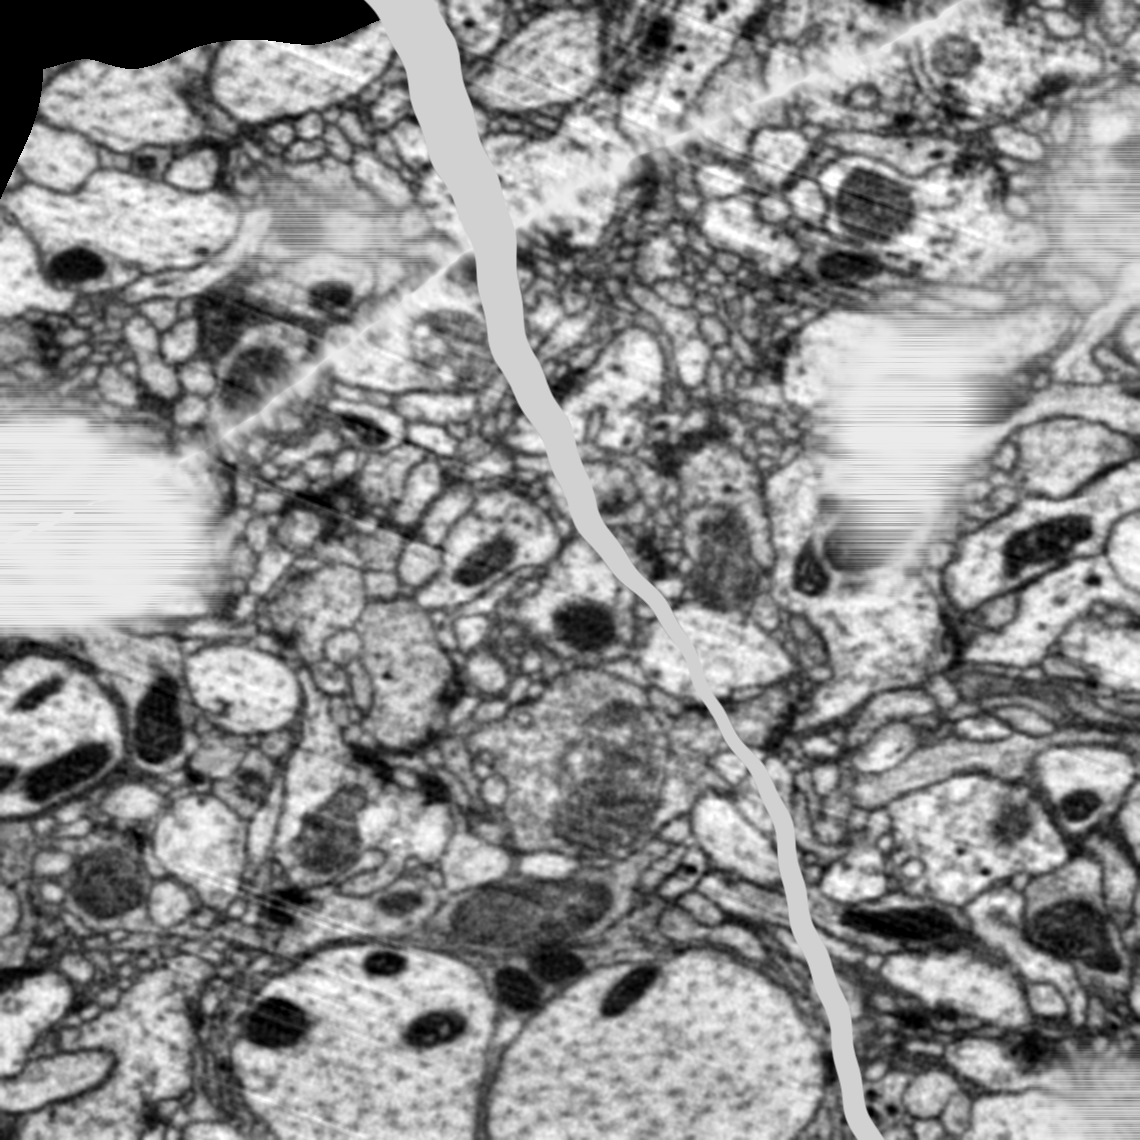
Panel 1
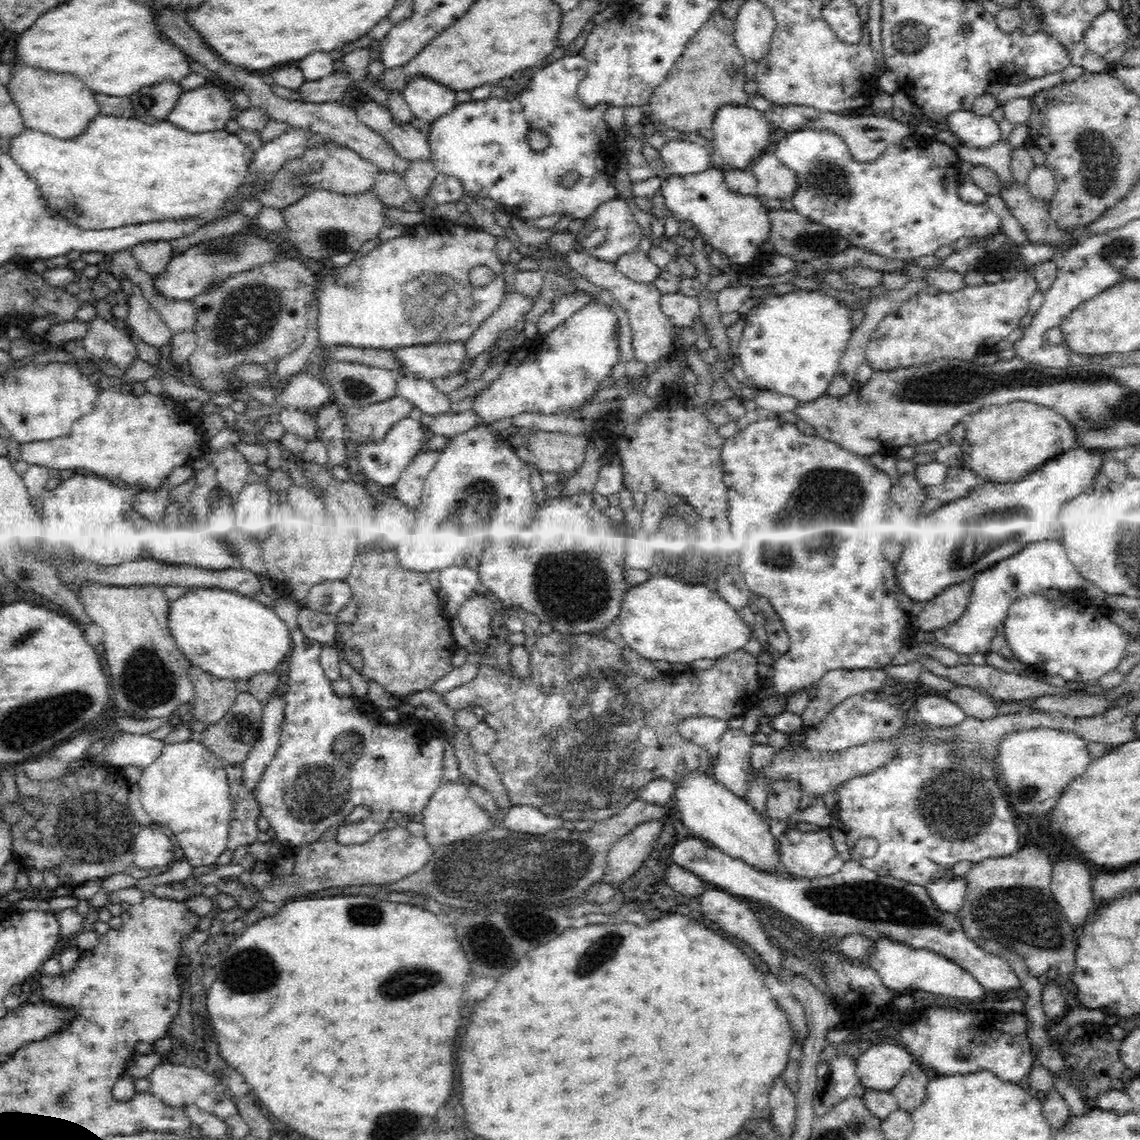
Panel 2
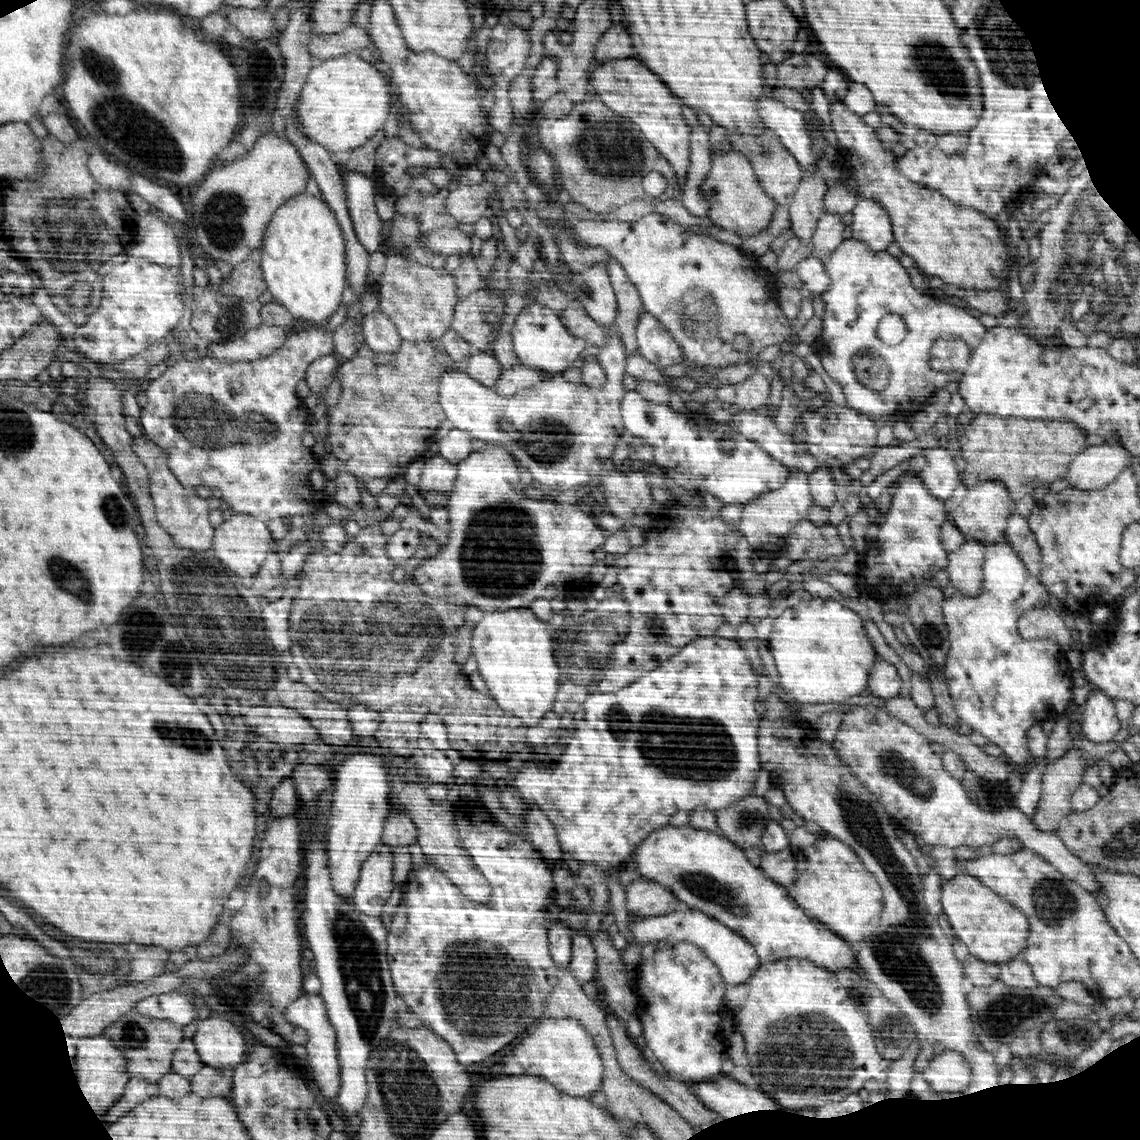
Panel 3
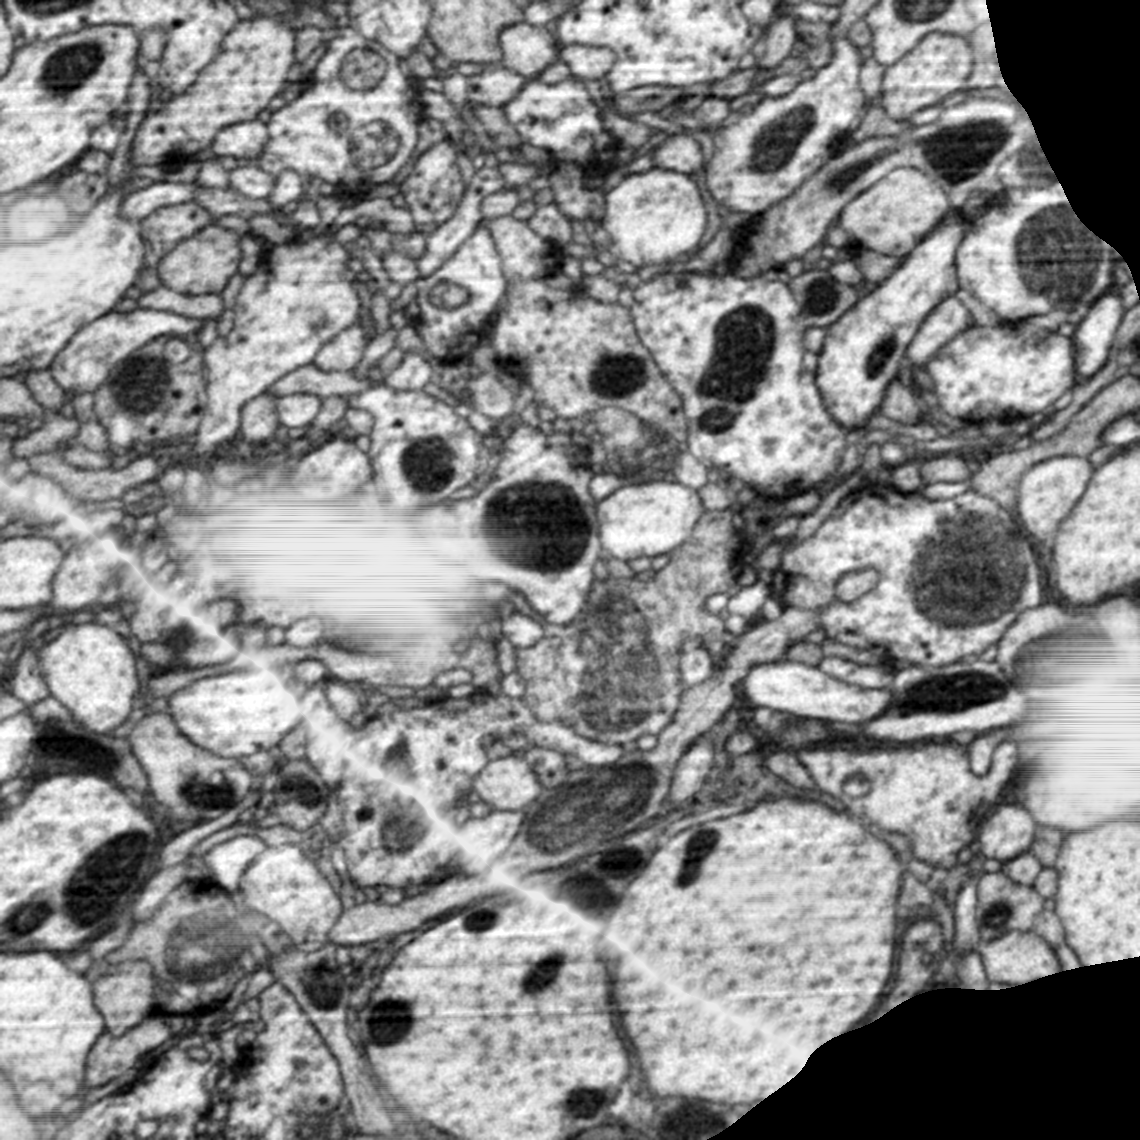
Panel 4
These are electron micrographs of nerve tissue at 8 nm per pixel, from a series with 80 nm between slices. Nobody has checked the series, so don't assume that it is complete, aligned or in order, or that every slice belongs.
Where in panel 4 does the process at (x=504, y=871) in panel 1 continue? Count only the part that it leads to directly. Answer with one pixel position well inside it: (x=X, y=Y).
(x=509, y=784)

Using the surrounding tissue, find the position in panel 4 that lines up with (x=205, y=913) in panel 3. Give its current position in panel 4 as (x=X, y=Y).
(x=878, y=844)

